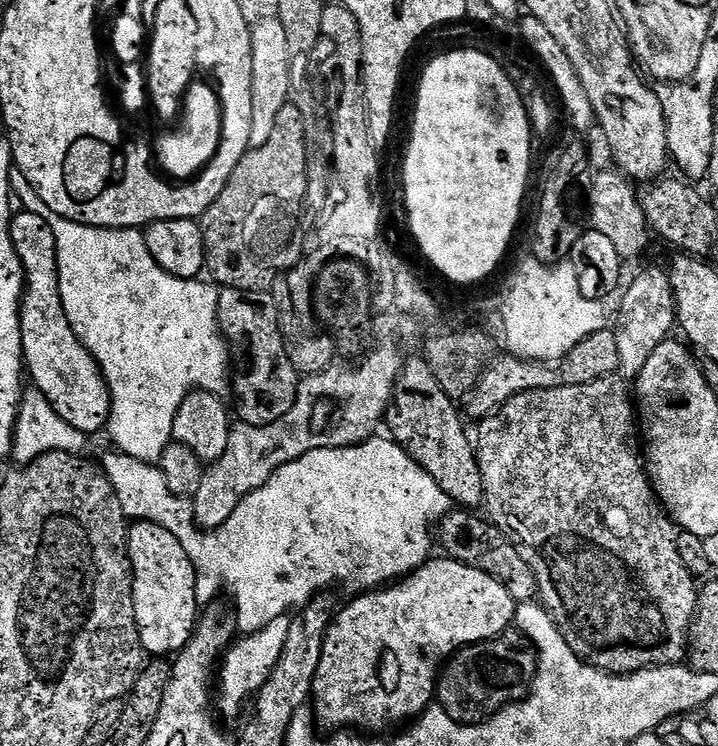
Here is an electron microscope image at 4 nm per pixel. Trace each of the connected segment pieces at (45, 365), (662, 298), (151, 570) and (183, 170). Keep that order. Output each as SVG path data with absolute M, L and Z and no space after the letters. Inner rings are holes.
M20 210L10 221L10 234L24 271L20 329L27 375L32 375L31 383L48 399L50 406L58 410L73 432L103 433L109 427L112 414L111 391L100 371L100 364L78 338L78 334L74 334L70 318L66 318L60 293L54 230L46 218Z
M660 268L638 273L628 293L620 300L620 313L614 325L618 338L619 375L638 378L642 374L642 366L646 366L646 358L650 358L650 354L654 354L654 350L658 350L658 346L673 335L676 327L676 299L672 293L671 275Z
M141 520L129 527L128 554L132 557L134 614L145 653L152 658L168 658L173 654L180 653L192 640L192 635L196 633L198 619L196 571L186 554L186 550L182 550L182 542L178 542L178 538L174 538L174 534L170 534L170 530L166 530L160 524Z
M193 83L184 93L180 125L173 132L164 132L156 140L160 148L160 160L164 160L164 171L175 176L180 182L187 182L212 160L220 148L220 129L224 127L224 114L220 106L220 93L211 83Z

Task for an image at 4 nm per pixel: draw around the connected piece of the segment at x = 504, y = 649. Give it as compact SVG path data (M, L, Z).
M509 630L492 640L483 640L461 648L448 657L436 682L435 699L459 724L483 724L493 716L524 700L532 692L536 672L540 669L538 653L520 630Z

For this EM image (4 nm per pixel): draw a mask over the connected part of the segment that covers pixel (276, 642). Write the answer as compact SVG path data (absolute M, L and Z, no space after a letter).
M287 615L274 618L274 622L270 622L265 628L255 629L251 634L243 640L237 639L232 647L224 653L218 665L218 712L221 717L236 716L244 708L244 703L251 701L259 692L260 687L270 678L272 671L278 666L278 660L282 658L282 648L286 646L286 634L290 634L290 626L292 620Z

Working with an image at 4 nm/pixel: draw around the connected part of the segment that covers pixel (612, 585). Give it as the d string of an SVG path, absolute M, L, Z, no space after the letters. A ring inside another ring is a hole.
M605 378L586 382L582 386L558 386L550 390L523 392L501 404L491 416L479 421L480 433L475 433L474 436L476 461L482 470L483 507L488 508L487 519L498 530L502 530L502 534L506 534L518 554L526 558L530 570L534 570L539 599L544 599L543 607L554 618L570 650L574 650L574 654L578 654L586 663L602 669L603 672L611 672L614 676L629 676L632 672L641 672L643 668L684 664L689 655L688 637L692 630L692 621L698 615L698 584L683 565L679 554L680 532L652 491L652 481L646 471L646 464L642 459L642 444L638 439L638 412L634 407L634 396L630 388L628 393L628 388L623 383L627 384L620 378Z

